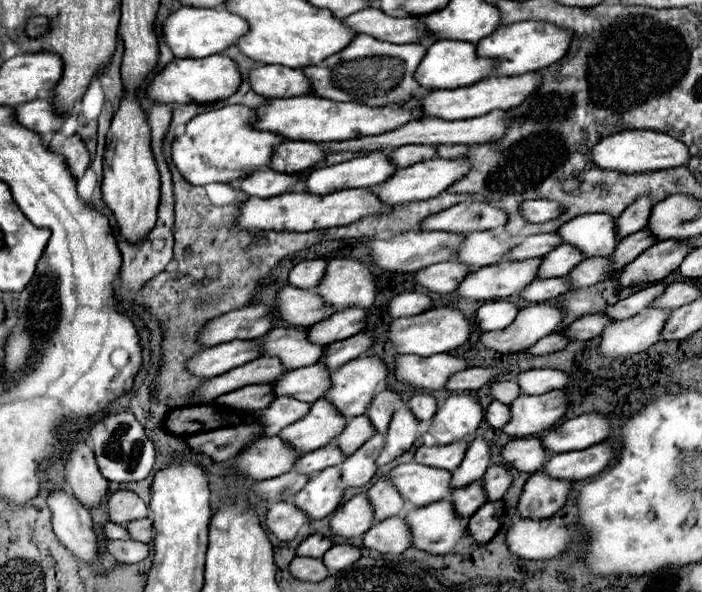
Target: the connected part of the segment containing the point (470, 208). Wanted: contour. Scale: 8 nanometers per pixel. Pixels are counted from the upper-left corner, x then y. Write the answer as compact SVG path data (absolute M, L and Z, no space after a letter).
M461 202L447 210L427 216L419 230L443 230L455 234L469 234L475 230L499 228L507 222L507 214L493 208L489 202Z

